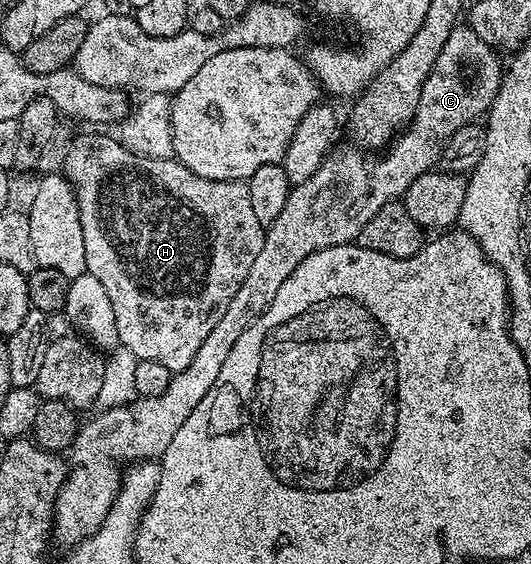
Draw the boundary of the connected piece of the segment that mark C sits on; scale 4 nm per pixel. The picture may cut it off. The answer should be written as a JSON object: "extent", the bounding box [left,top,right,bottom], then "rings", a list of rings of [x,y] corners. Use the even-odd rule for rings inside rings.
{"extent":[52,27,504,547],"rings":[[[469,27],[454,28],[420,91],[419,106],[416,107],[408,128],[398,133],[385,151],[377,153],[362,147],[335,148],[332,155],[326,158],[310,179],[291,188],[288,203],[284,203],[284,211],[280,211],[280,215],[276,215],[276,219],[266,229],[264,247],[260,247],[260,255],[256,255],[256,260],[248,270],[244,283],[240,283],[240,291],[232,295],[232,303],[228,303],[228,311],[220,315],[220,323],[212,327],[212,335],[208,335],[208,339],[200,343],[200,351],[196,351],[192,363],[188,363],[188,367],[171,376],[164,395],[138,397],[127,405],[103,409],[97,414],[99,417],[92,418],[87,425],[85,422],[79,428],[74,444],[68,450],[66,482],[60,487],[58,497],[54,501],[52,537],[55,542],[59,541],[62,545],[68,545],[67,547],[75,547],[91,537],[104,523],[104,519],[108,519],[108,511],[122,485],[124,467],[131,463],[161,458],[168,443],[172,443],[176,431],[180,431],[184,419],[188,419],[188,415],[196,411],[196,403],[200,403],[200,399],[208,395],[212,383],[216,383],[216,375],[220,375],[220,367],[224,367],[224,359],[228,359],[236,339],[240,339],[240,335],[244,335],[244,331],[252,327],[254,320],[272,303],[272,299],[276,299],[276,291],[280,291],[284,279],[288,279],[288,275],[292,275],[292,271],[296,271],[296,267],[300,267],[300,263],[308,259],[308,255],[324,247],[351,244],[364,227],[364,223],[368,223],[368,219],[376,215],[376,211],[401,198],[417,177],[431,172],[439,164],[444,142],[457,129],[464,125],[473,125],[489,114],[498,94],[498,88],[502,86],[504,61],[502,65],[498,57],[501,57],[499,50],[484,43],[484,39],[476,35],[476,31],[472,31]]]}

